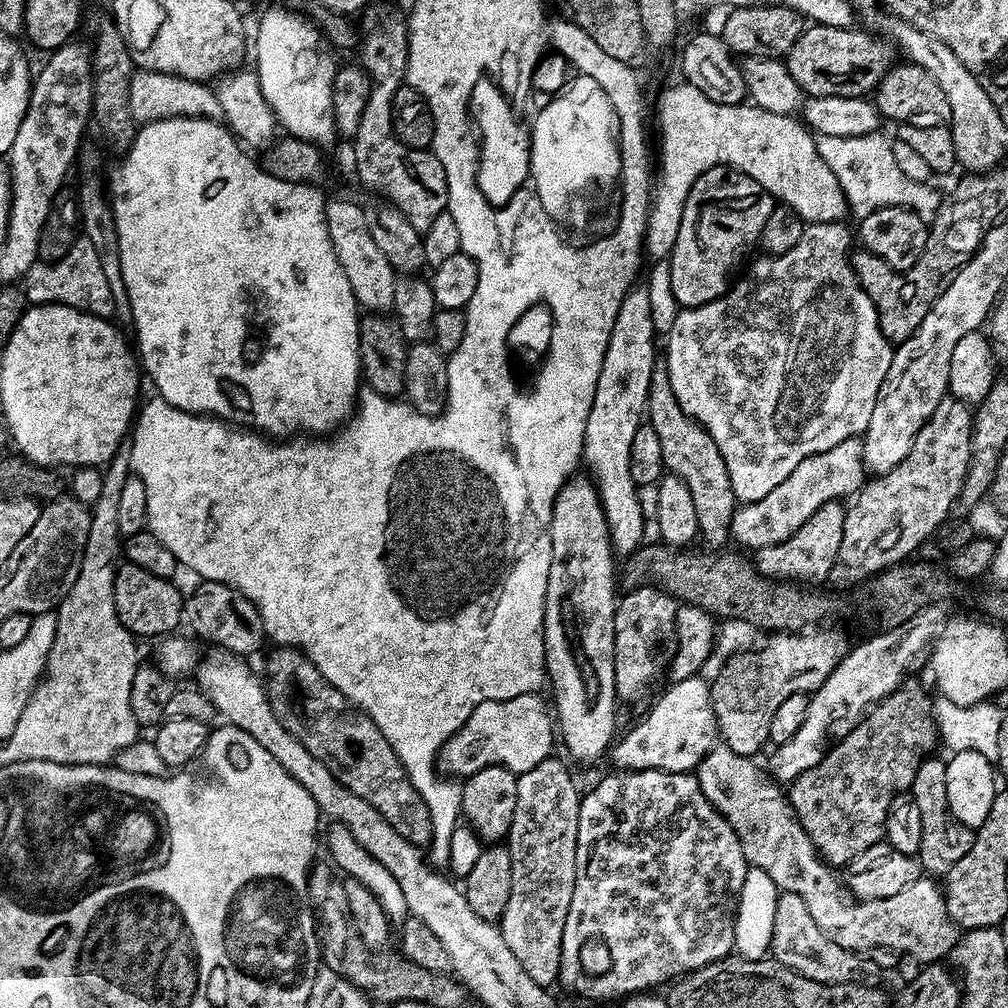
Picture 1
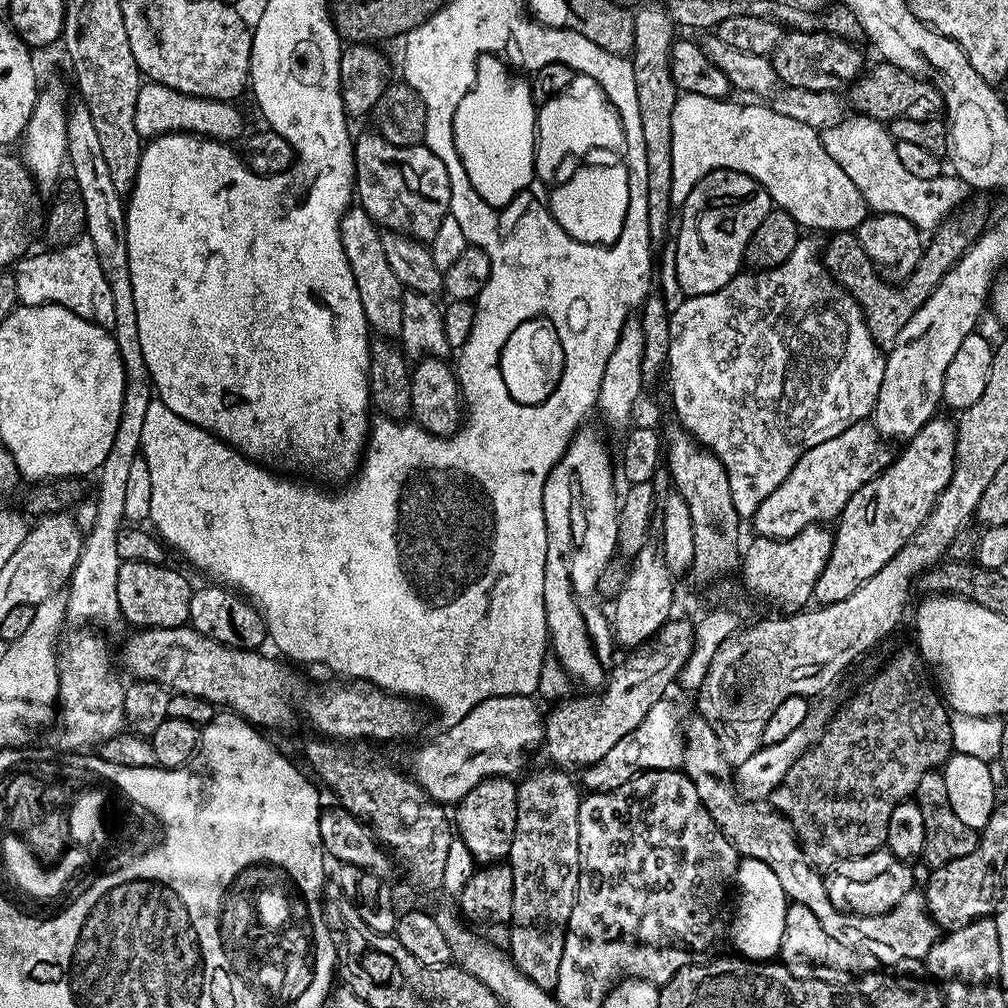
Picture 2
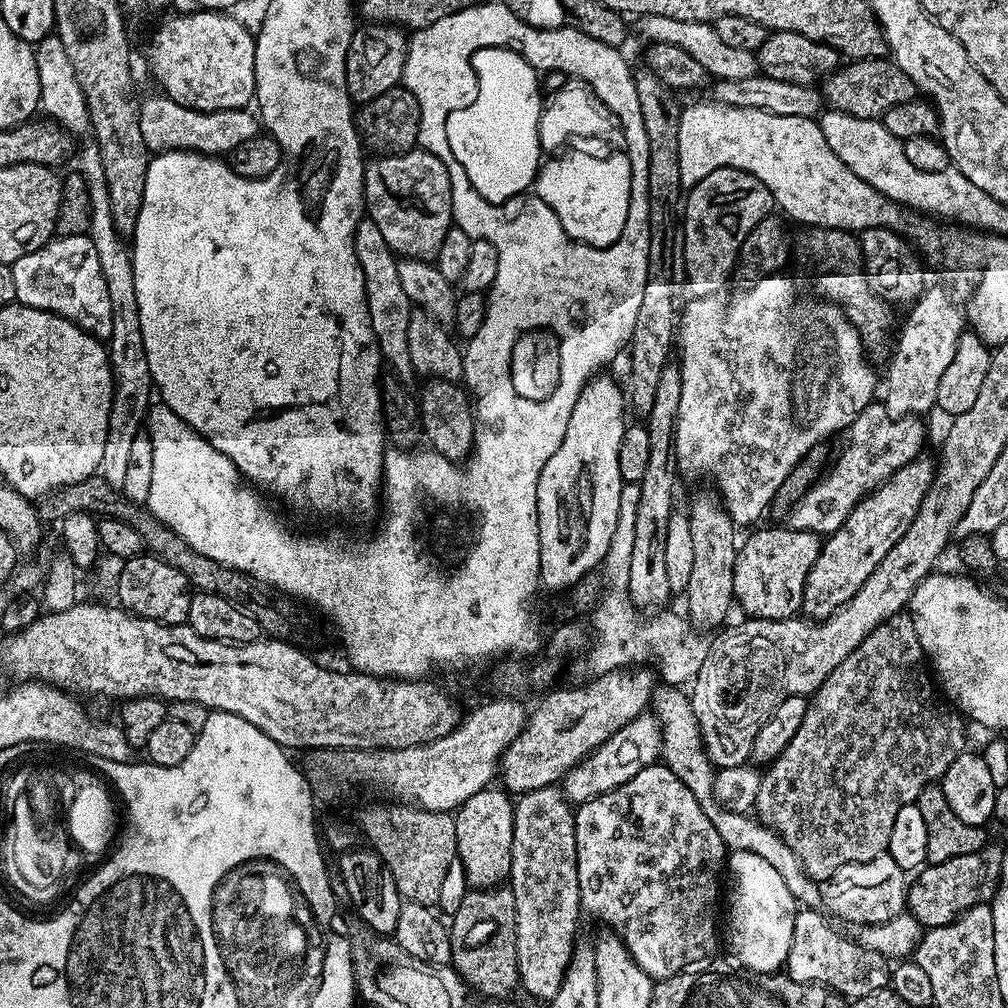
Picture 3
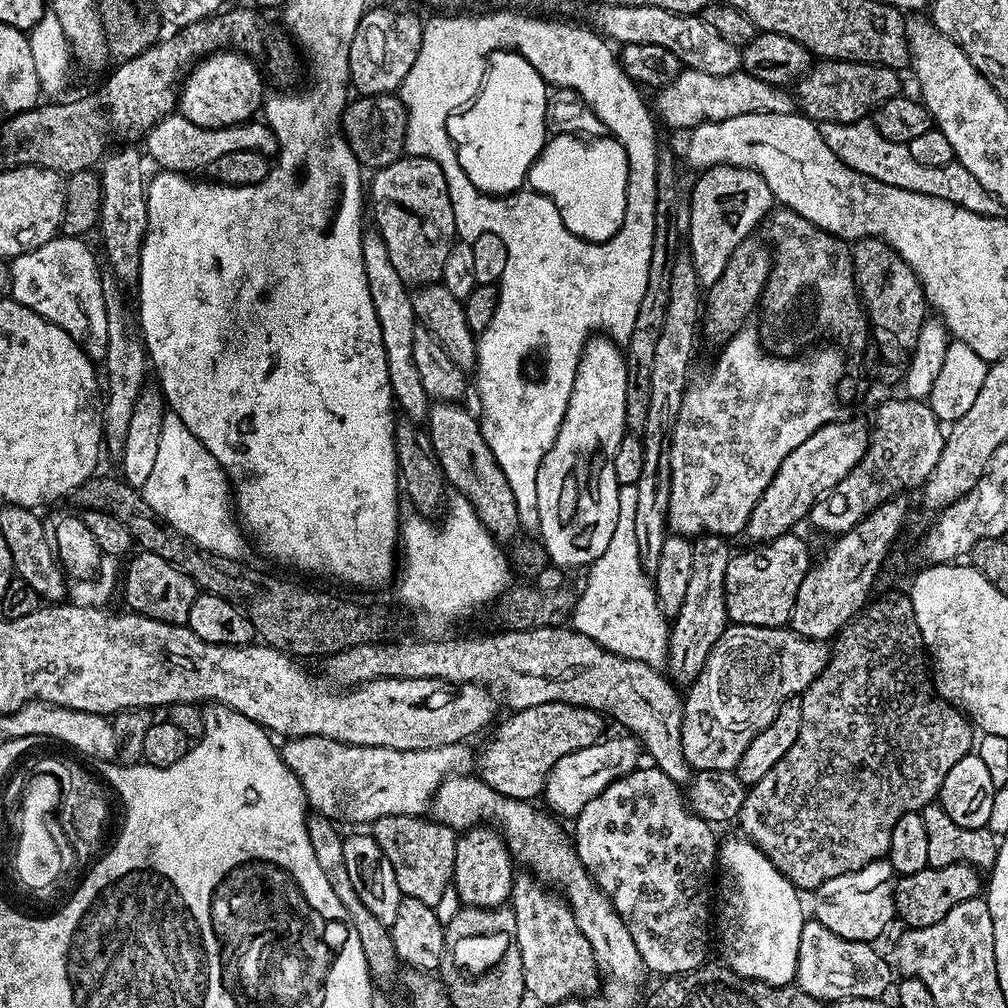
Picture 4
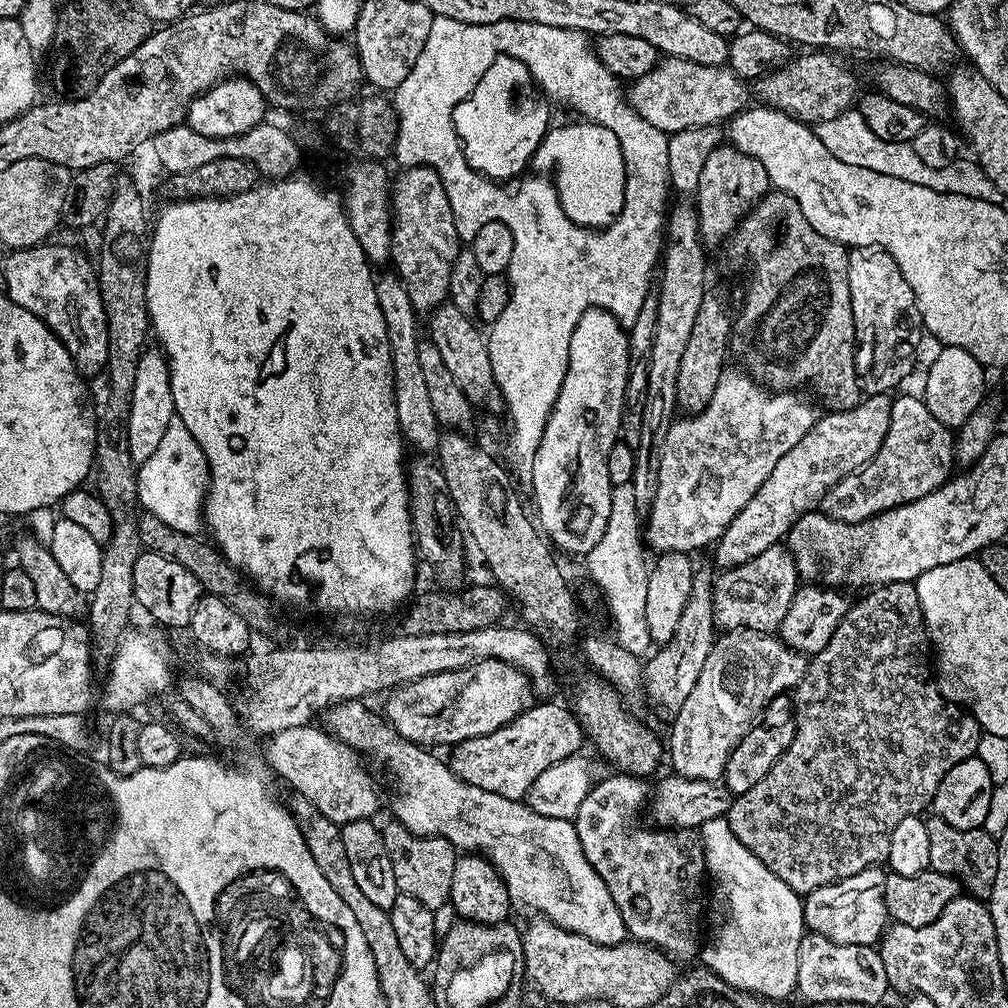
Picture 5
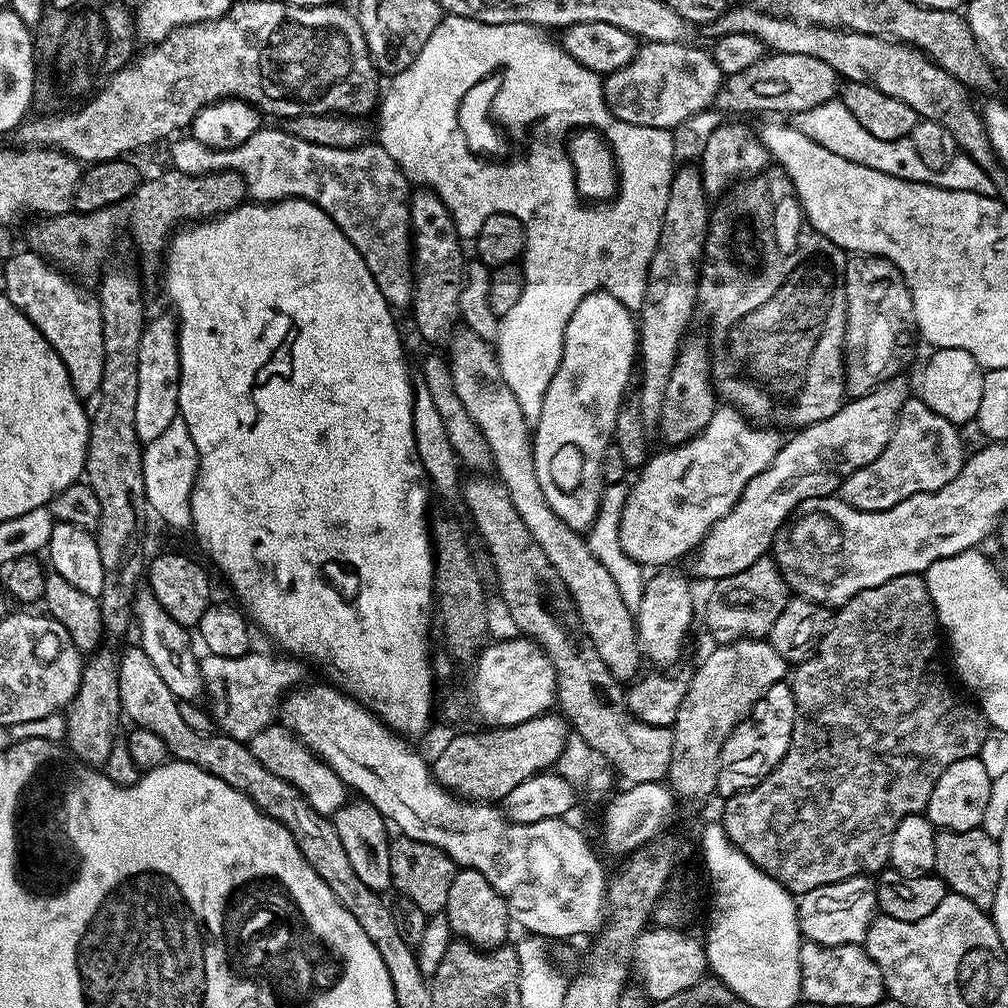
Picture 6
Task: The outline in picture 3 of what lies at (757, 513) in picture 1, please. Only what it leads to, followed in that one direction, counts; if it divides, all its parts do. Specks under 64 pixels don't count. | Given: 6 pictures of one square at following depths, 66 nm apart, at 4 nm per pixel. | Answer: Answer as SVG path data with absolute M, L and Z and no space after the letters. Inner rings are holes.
M880 402L867 404L846 430L848 441L832 469L829 472L827 469L792 505L787 513L787 527L817 534L836 532L863 496L870 495L879 484L886 483L895 472L902 470L902 466L923 453L920 451L924 448L924 422L918 416L889 416L887 408Z

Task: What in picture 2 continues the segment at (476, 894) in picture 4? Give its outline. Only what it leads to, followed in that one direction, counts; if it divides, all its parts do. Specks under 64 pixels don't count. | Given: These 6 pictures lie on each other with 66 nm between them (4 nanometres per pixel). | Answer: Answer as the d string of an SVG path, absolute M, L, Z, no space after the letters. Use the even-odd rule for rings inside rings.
M491 776L478 782L478 786L474 786L474 790L470 790L470 794L463 796L455 805L455 835L466 844L477 865L487 866L503 861L507 857L514 842L514 826L518 822L517 787L515 779Z

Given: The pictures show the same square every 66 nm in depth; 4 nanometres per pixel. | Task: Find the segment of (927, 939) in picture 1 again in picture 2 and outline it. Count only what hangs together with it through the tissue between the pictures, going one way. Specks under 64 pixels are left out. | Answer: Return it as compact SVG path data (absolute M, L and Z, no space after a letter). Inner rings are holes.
M693 716L693 720L689 724L687 721L684 728L682 771L694 782L694 790L698 790L702 806L706 806L706 814L714 818L714 822L735 846L737 853L749 860L766 862L766 866L774 870L778 882L782 882L782 890L789 901L806 906L806 910L810 910L810 914L814 914L814 918L822 922L822 930L826 930L830 938L842 942L842 946L870 954L884 966L894 966L902 962L902 958L924 960L937 942L938 929L924 905L923 891L910 891L902 898L902 902L898 902L898 906L894 906L889 912L873 916L857 916L854 912L837 910L830 902L825 877L808 863L788 819L776 811L771 803L746 801L739 796L733 765L722 754L714 730L710 730L703 716Z

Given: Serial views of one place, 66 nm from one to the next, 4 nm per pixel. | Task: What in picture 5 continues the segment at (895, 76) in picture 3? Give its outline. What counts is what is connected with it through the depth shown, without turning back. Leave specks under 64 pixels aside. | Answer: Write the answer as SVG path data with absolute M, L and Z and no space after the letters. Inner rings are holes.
M808 50L805 53L805 56L797 55L786 66L768 72L755 81L754 96L760 99L757 101L761 105L777 108L803 124L815 126L830 118L838 118L857 103L856 76L827 51Z

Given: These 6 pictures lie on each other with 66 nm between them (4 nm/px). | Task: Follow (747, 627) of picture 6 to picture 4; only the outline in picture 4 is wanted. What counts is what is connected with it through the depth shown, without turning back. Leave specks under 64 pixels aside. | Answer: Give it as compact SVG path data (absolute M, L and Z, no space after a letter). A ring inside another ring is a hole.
M797 534L779 536L755 545L753 552L736 552L726 566L726 610L732 624L785 627L792 619L798 586L808 572L808 544Z

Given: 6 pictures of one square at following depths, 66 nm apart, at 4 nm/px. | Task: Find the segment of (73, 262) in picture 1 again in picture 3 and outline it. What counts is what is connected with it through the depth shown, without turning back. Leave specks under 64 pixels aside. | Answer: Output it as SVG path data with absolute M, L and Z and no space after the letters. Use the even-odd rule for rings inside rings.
M56 236L38 250L18 258L11 266L19 303L58 314L97 338L107 337L110 294L106 294L106 278L102 278L98 250L94 250L91 236Z

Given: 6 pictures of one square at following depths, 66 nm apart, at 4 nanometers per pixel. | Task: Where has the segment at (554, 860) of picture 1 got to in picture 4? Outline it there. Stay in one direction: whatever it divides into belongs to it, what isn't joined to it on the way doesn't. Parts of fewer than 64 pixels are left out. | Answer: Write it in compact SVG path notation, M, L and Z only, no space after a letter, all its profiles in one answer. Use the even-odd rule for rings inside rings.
M531 874L517 875L512 881L512 913L518 922L518 950L522 950L522 978L524 990L540 1004L554 1006L563 1000L573 998L588 998L592 991L602 984L598 975L596 958L592 953L590 942L586 942L586 934L578 926L572 909L568 907L565 897L559 891L545 886Z

